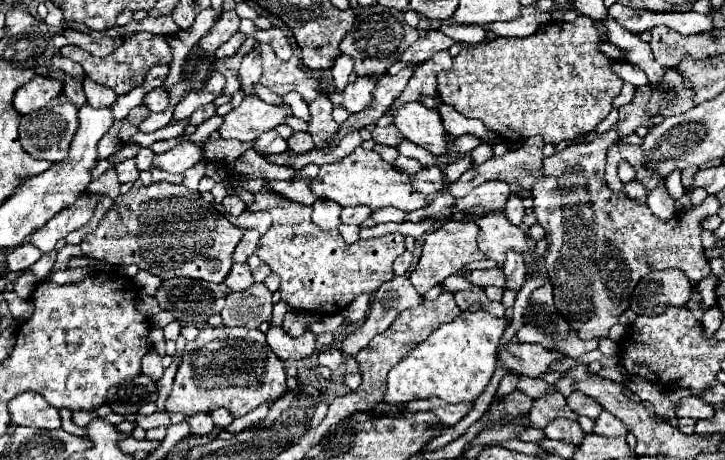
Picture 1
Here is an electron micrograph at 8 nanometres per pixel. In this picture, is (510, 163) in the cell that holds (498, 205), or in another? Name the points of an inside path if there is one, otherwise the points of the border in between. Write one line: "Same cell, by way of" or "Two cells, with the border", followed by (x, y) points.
Two cells, with the border (454, 199), (465, 197), (472, 189), (486, 181), (505, 181), (513, 186)

